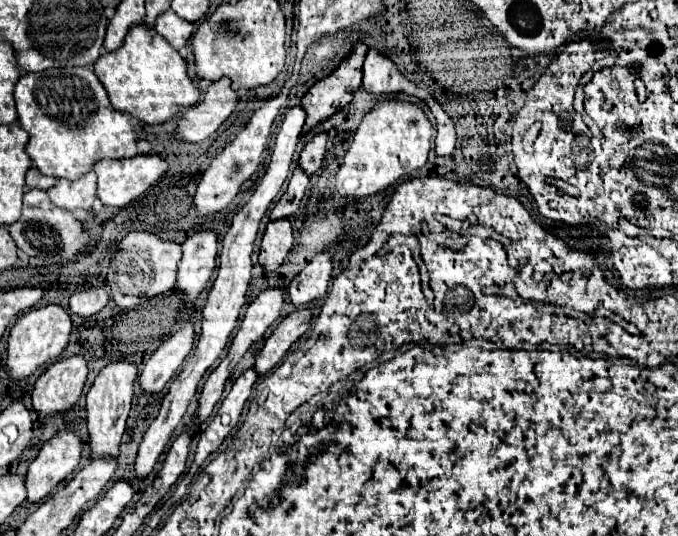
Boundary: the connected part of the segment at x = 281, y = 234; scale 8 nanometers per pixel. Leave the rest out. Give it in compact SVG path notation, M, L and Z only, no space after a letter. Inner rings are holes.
M279 220L279 222L269 222L265 236L261 240L261 252L259 252L259 264L273 272L277 270L289 250L293 248L293 232L289 220Z

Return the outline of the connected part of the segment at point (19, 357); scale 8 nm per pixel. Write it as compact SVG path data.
M55 304L43 306L43 308L33 308L27 314L19 316L17 324L9 332L9 346L7 346L7 374L11 382L19 382L23 378L29 378L35 374L41 366L51 364L61 356L65 346L69 344L69 334L71 334L71 318L69 314Z

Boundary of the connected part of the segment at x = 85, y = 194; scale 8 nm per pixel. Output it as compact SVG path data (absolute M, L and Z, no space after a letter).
M89 172L87 176L71 182L59 180L53 188L47 190L49 200L63 210L85 210L89 212L97 200L97 176Z

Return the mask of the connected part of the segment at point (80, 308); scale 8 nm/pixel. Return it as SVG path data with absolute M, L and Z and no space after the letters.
M105 286L85 288L85 290L77 290L71 296L69 308L73 314L77 314L81 318L89 318L89 316L95 316L99 310L103 310L107 300L109 300L109 292Z

